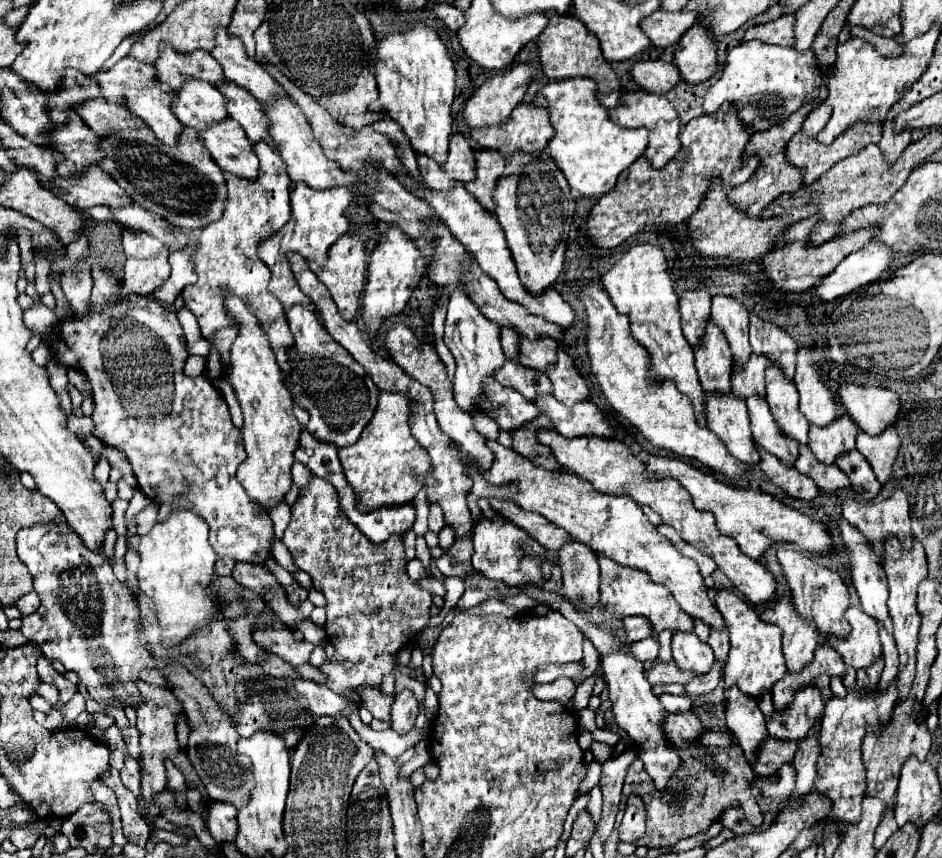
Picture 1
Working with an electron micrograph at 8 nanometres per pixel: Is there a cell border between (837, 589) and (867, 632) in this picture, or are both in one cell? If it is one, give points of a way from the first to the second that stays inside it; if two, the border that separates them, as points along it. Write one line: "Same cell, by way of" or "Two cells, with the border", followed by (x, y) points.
Two cells, with the border (827, 643), (828, 635), (845, 637), (851, 633), (853, 628), (851, 628), (851, 624), (849, 624), (847, 619), (847, 611), (850, 605)

